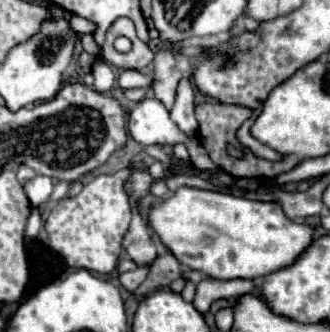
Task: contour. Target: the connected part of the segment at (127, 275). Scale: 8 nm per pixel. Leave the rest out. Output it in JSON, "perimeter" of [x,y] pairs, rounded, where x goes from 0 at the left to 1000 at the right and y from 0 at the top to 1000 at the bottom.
{"perimeter":[[[421,801],[421,807],[397,813],[397,819],[373,819],[373,825],[361,831],[361,843],[367,843],[367,855],[373,855],[373,867],[379,867],[385,880],[403,880],[403,873],[445,837],[445,819],[452,819],[445,801],[439,801],[439,813],[427,813],[427,801]]]}

